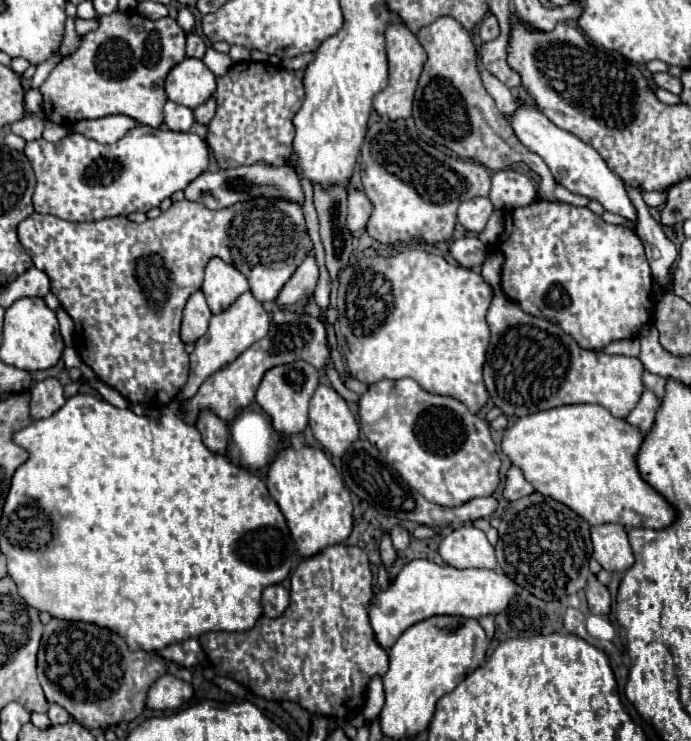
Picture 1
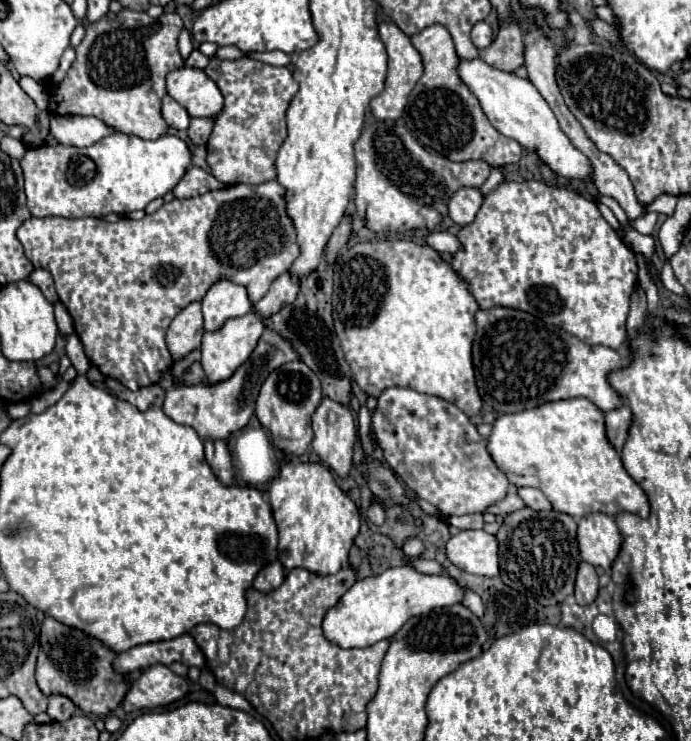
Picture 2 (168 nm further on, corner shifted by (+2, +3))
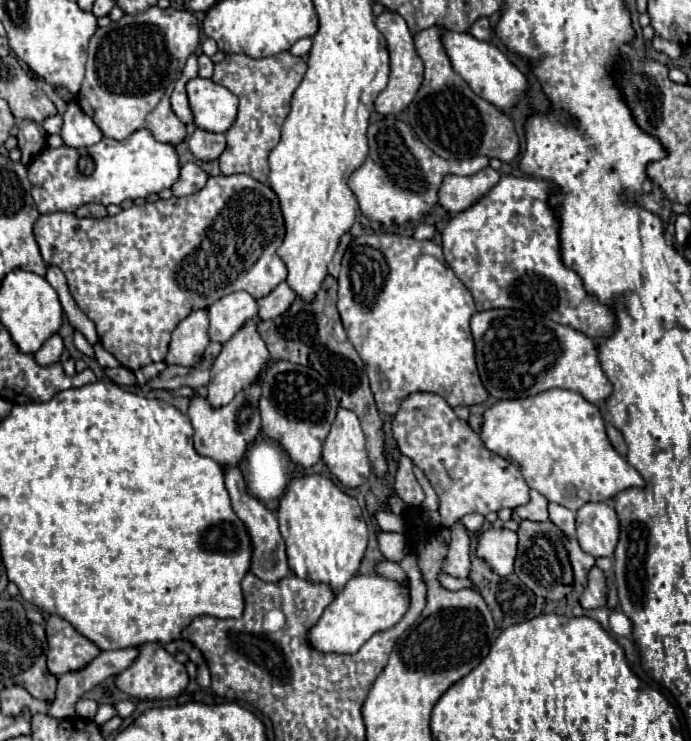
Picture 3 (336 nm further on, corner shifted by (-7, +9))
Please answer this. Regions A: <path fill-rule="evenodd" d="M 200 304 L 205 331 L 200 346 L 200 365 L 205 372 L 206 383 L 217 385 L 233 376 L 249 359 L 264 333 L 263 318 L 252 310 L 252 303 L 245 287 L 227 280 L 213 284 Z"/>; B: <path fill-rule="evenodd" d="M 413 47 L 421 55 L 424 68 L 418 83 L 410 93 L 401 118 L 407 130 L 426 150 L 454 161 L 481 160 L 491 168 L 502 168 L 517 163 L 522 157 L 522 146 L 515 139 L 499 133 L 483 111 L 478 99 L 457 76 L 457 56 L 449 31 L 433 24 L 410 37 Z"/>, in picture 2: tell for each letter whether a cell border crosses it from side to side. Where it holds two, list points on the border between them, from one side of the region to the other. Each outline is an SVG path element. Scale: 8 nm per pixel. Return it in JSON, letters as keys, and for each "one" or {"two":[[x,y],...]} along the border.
{"A":{"two":[[252,310],[240,316],[230,318],[219,329],[205,332]]},"B":"one"}

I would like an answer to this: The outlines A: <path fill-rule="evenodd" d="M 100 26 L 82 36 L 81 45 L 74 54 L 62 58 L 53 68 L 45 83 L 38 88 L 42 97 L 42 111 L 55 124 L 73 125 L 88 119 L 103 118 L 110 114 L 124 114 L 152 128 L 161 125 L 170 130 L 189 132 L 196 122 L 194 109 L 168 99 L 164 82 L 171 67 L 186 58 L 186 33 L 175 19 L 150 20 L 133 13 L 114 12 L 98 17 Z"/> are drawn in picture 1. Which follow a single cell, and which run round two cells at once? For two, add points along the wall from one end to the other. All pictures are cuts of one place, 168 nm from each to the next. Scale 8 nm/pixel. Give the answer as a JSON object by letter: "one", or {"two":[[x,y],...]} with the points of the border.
{"A":{"two":[[167,98],[163,106],[164,124]]}}

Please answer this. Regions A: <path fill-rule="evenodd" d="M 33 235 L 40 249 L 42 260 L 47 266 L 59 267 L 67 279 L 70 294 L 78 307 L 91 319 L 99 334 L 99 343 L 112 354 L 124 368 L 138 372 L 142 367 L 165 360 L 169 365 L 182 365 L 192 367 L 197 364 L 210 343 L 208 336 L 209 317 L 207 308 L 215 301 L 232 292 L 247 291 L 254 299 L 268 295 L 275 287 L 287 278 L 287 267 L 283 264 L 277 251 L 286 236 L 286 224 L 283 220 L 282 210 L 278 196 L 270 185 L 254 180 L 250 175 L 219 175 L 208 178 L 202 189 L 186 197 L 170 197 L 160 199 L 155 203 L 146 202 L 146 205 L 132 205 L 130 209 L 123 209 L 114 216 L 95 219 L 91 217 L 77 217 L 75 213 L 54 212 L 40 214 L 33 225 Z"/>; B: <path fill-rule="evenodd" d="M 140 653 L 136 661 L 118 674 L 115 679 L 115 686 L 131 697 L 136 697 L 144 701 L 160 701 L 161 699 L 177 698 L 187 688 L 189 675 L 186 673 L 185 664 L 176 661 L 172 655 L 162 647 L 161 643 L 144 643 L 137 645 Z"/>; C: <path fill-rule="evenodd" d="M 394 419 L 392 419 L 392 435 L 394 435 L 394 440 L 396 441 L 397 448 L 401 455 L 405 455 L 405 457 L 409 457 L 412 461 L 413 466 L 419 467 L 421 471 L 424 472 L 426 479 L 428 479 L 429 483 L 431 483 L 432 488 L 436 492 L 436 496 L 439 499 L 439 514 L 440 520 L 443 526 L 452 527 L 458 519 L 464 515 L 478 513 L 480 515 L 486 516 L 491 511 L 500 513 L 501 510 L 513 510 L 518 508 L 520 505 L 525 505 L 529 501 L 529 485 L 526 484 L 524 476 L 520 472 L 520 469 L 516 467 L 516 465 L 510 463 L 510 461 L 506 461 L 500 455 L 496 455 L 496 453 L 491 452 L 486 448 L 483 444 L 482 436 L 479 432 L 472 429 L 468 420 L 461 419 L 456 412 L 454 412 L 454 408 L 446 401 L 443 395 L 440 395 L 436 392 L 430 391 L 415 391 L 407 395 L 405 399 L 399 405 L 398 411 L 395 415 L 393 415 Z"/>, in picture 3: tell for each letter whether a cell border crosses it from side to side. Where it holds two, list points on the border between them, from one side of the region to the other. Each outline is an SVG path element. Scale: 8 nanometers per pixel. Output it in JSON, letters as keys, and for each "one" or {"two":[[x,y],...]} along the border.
{"A":{"two":[[206,308],[195,308],[173,329],[165,359]]},"B":"one","C":"one"}

